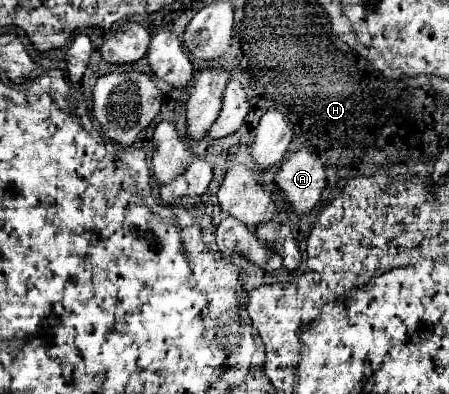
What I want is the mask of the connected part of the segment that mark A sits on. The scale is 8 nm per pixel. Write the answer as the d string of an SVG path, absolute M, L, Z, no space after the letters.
M301 146L285 158L277 170L275 184L285 192L285 200L291 202L299 216L307 214L325 188L325 166L317 150Z

